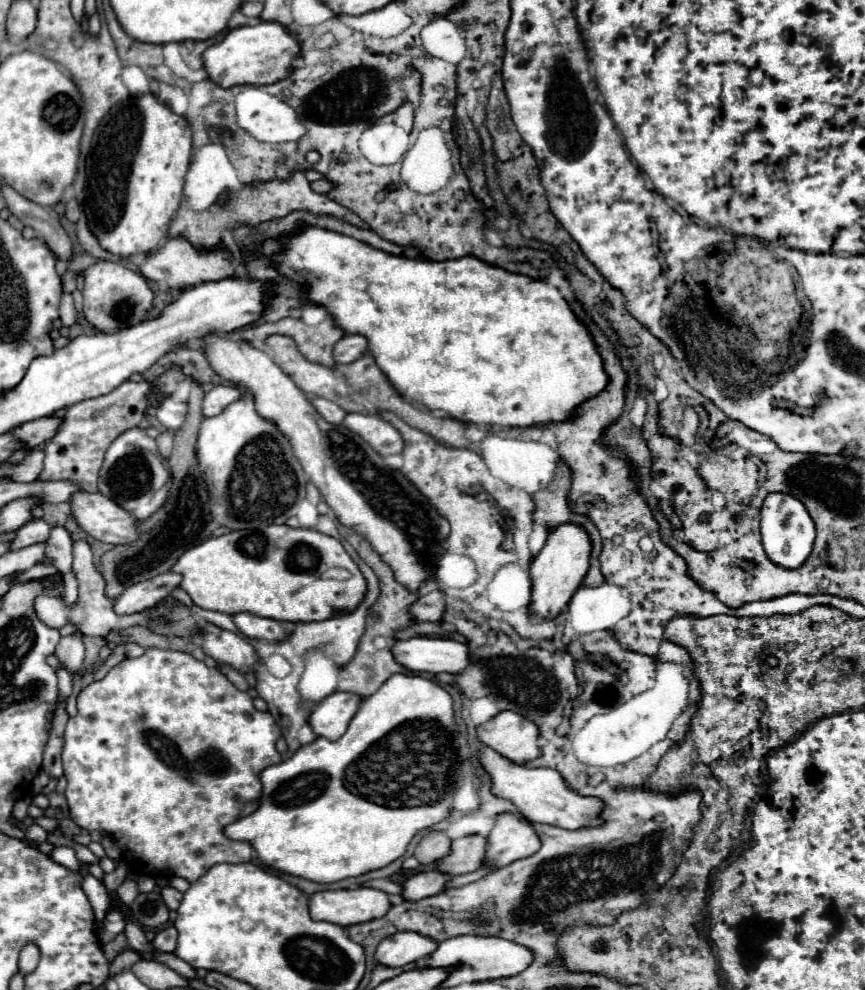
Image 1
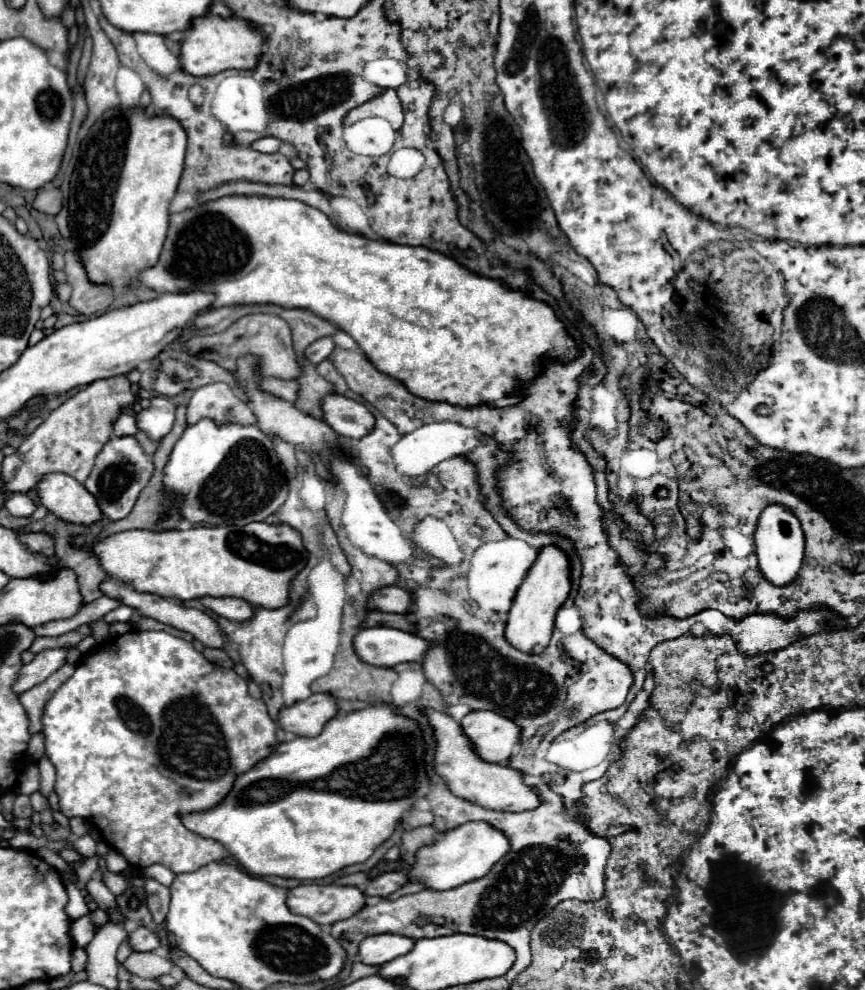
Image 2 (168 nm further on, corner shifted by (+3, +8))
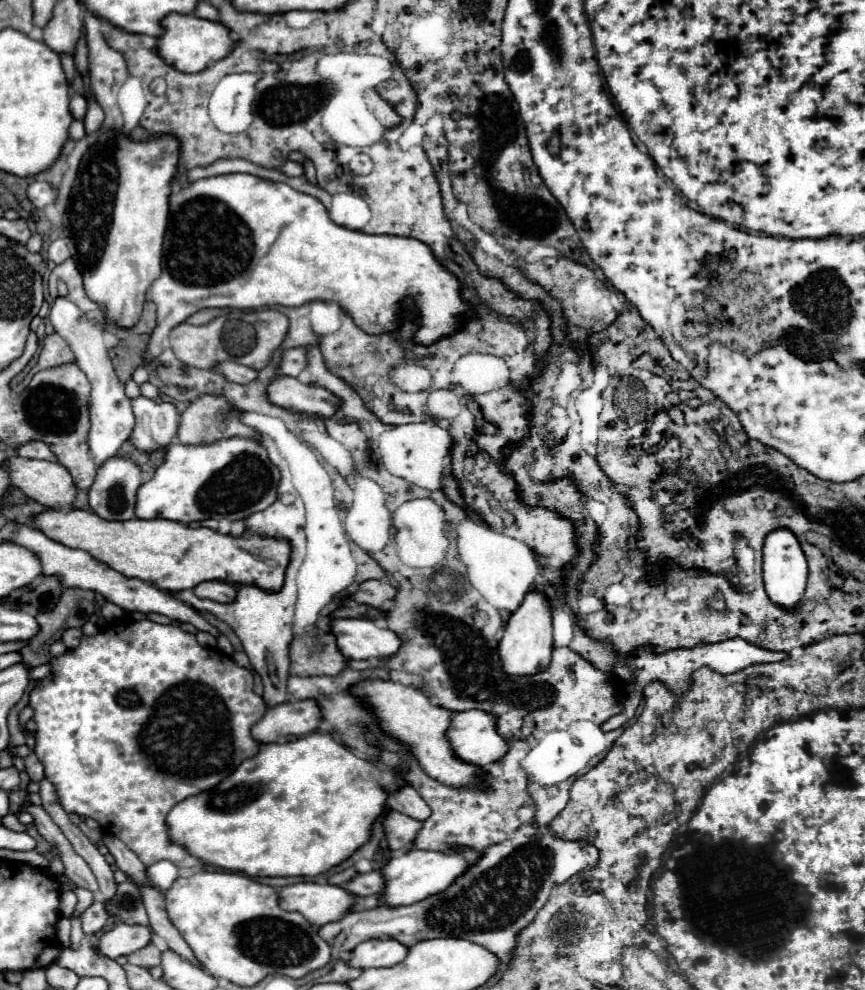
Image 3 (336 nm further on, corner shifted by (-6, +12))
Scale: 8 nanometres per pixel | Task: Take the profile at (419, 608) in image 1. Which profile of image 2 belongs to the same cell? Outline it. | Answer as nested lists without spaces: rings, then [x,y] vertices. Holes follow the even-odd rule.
[[[387,586],[377,590],[371,596],[371,606],[375,610],[383,612],[397,612],[397,614],[409,614],[413,608],[413,596],[409,590],[399,586]]]

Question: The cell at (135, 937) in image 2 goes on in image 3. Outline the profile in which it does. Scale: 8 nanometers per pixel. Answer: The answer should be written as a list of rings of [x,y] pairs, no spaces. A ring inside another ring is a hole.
[[[116,924],[100,934],[96,948],[102,956],[116,960],[118,956],[128,956],[150,942],[150,928],[136,924]]]

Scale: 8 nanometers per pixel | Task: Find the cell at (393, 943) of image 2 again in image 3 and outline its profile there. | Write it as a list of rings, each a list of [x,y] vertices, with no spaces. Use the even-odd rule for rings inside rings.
[[[392,938],[368,940],[352,950],[352,956],[346,960],[346,964],[360,970],[390,968],[392,964],[400,964],[400,960],[404,960],[406,954],[408,954],[406,946],[402,946]]]

